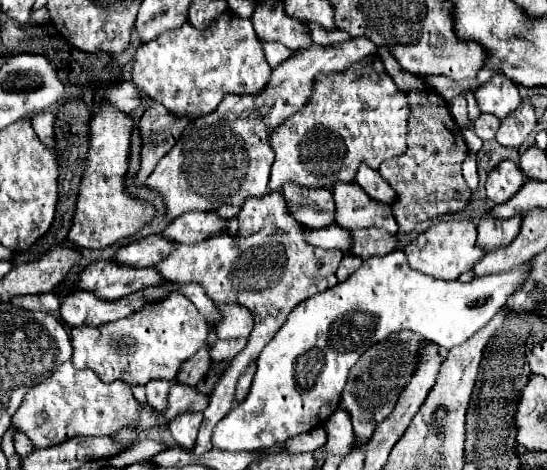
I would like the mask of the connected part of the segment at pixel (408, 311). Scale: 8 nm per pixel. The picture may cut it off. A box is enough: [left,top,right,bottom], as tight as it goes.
[213,249,531,451]

